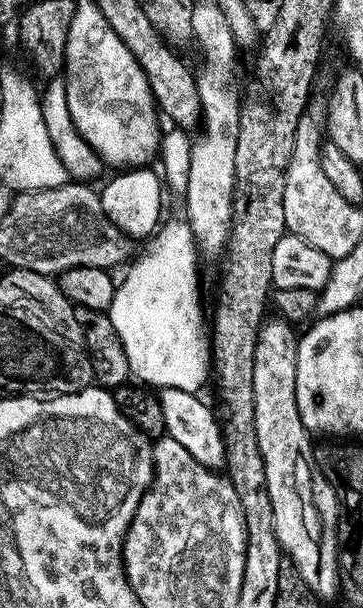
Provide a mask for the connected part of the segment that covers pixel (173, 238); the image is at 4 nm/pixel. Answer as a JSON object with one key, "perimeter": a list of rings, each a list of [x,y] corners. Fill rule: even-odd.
{"perimeter":[[[165,220],[163,224],[159,226],[158,232],[151,238],[150,244],[152,244],[152,249],[138,258],[136,262],[133,260],[131,264],[127,266],[127,269],[129,268],[128,274],[122,279],[119,278],[116,294],[112,300],[112,306],[108,308],[106,312],[108,317],[113,321],[115,330],[118,331],[122,346],[125,347],[126,359],[130,359],[132,377],[135,378],[137,382],[143,383],[148,387],[155,387],[157,390],[177,389],[178,391],[190,391],[191,393],[199,394],[201,392],[200,388],[204,385],[204,380],[206,380],[207,377],[209,380],[210,377],[210,341],[206,336],[206,325],[204,329],[204,313],[200,310],[200,275],[196,271],[198,244],[195,237],[192,236],[192,229],[187,220],[167,221],[168,220]]]}

